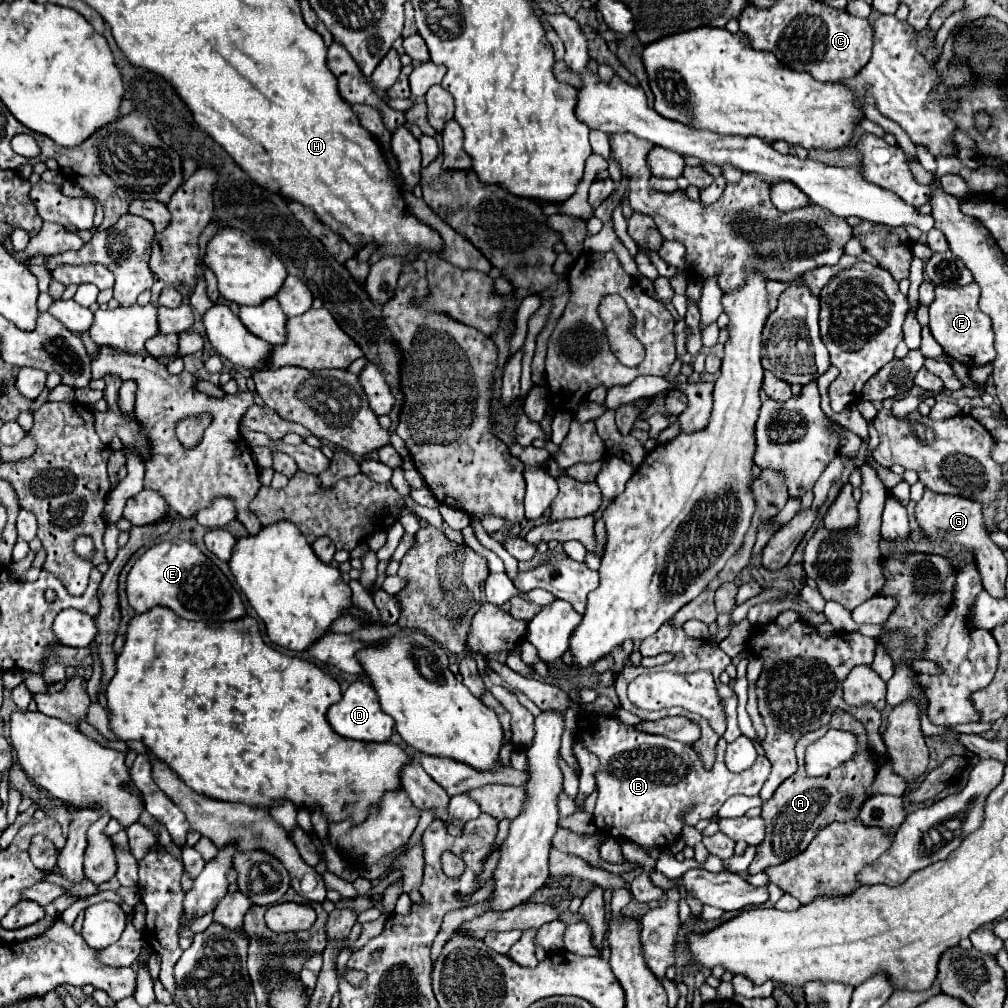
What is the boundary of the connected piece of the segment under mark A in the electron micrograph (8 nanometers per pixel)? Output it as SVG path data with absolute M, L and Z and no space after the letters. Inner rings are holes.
M836 709L828 727L832 729L840 729L840 731L850 731L854 735L858 735L858 749L854 753L854 757L850 761L844 761L842 765L838 765L836 769L832 769L828 775L822 777L808 777L806 769L804 769L804 755L806 755L806 747L814 741L818 741L824 733L826 727L820 727L812 733L806 733L798 739L796 743L796 755L798 755L798 771L788 777L788 781L784 781L776 793L770 797L770 801L764 801L762 805L762 819L768 825L768 833L764 843L760 843L760 847L756 847L756 857L748 867L748 875L760 873L772 865L780 865L796 855L800 855L810 841L814 839L814 835L824 829L826 825L834 823L834 821L848 821L848 819L856 819L860 805L864 801L864 793L866 787L874 781L876 777L876 761L872 757L872 751L866 745L866 737L864 737L864 727L846 711ZM850 799L850 803L846 807L842 807L842 801Z

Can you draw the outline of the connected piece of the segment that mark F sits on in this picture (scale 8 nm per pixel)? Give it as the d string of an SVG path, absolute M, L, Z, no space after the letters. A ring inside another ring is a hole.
M976 282L966 287L936 287L936 299L930 305L930 331L944 353L964 365L986 365L996 359L994 333L990 317L980 311L980 287Z

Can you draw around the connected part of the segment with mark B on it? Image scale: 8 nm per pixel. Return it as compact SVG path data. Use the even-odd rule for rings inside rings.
M598 715L588 721L584 729L576 735L584 749L590 753L598 755L600 759L600 769L596 771L596 785L598 785L598 799L594 807L594 823L600 833L614 837L614 839L628 839L638 845L646 847L670 847L676 843L682 835L684 823L694 827L700 819L712 819L718 809L724 805L726 799L734 795L758 795L768 773L770 773L770 761L766 757L758 757L752 767L742 771L742 773L732 773L728 771L724 763L724 753L726 753L726 741L720 739L716 743L716 761L712 769L704 769L698 753L692 749L692 745L666 739L662 735L650 735L644 731L634 729L632 725L622 723L616 717L608 715ZM682 809L690 809L686 815L686 821L678 819L678 813Z

